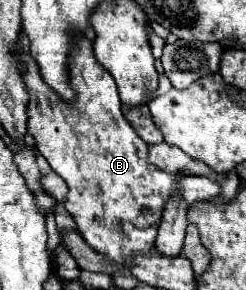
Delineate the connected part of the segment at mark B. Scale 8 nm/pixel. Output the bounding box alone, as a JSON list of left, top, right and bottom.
[20,33,220,271]

